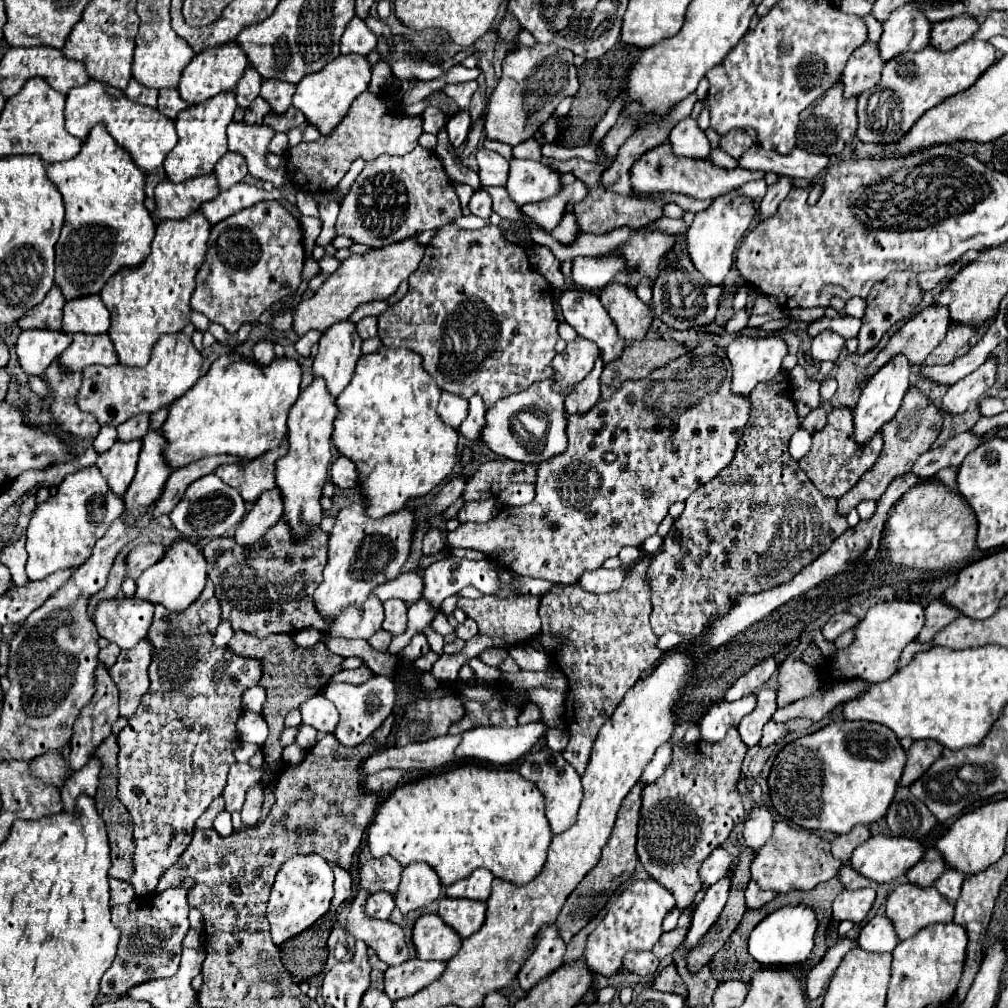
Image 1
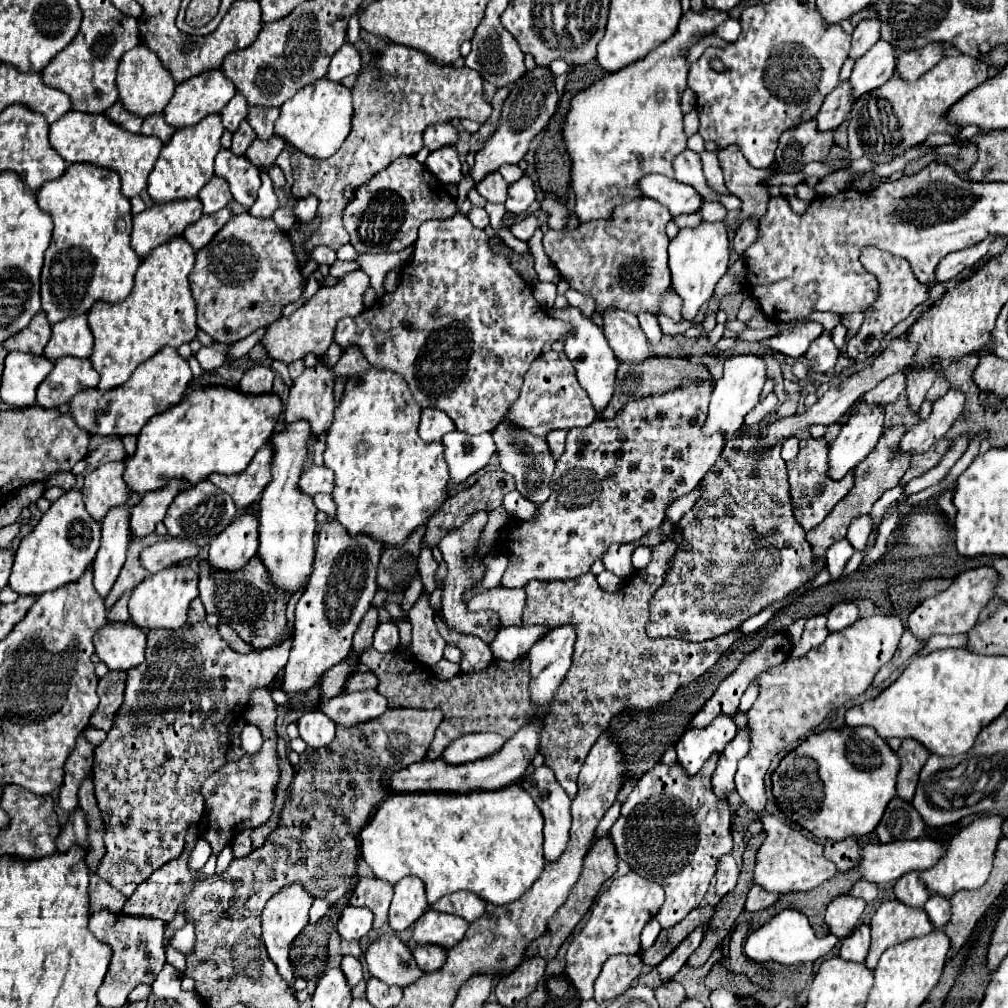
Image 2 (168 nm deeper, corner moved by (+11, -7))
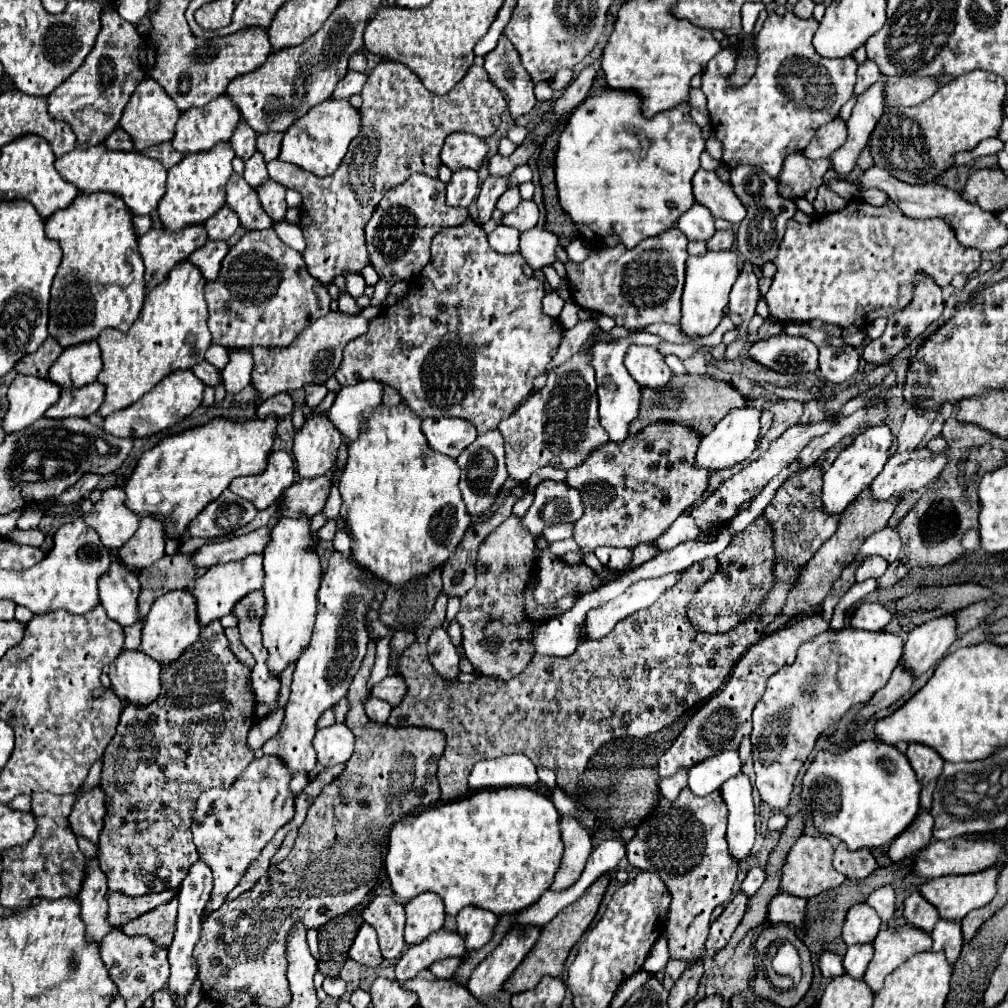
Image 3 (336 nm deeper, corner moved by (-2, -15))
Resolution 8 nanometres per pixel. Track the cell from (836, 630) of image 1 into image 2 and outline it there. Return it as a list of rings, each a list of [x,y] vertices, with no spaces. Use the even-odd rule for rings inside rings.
[[[841,602],[837,604],[829,614],[827,614],[827,630],[829,632],[839,632],[847,626],[851,626],[853,622],[857,622],[859,614],[853,602]]]

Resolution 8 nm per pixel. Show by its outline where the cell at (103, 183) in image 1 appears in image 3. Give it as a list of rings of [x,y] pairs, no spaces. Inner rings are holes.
[[[108,192],[80,194],[74,204],[70,204],[70,208],[58,210],[56,214],[52,214],[52,218],[46,220],[46,234],[50,240],[56,240],[64,252],[50,294],[50,336],[56,338],[62,348],[70,348],[82,342],[96,340],[106,328],[116,328],[126,334],[138,318],[146,296],[144,262],[138,254],[138,238],[132,226],[132,214],[128,212],[126,204],[118,196]]]

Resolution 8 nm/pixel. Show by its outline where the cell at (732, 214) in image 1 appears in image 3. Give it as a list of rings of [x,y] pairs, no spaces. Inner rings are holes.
[[[734,250],[728,252],[706,252],[702,258],[688,258],[686,264],[686,286],[682,294],[682,320],[680,332],[686,338],[708,336],[720,324],[724,308],[728,304],[730,290],[738,278],[738,258]]]

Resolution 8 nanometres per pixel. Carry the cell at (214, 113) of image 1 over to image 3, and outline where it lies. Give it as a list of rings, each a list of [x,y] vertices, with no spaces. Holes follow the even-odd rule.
[[[224,142],[224,144],[216,144],[216,148],[208,152],[184,156],[180,164],[168,170],[166,194],[158,204],[158,216],[166,230],[176,232],[186,226],[204,224],[224,206],[226,182],[232,174],[232,158],[234,158],[234,150],[230,148],[228,142]]]

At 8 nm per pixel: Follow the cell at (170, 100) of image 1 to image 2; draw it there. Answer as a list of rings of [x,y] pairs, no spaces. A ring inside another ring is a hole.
[[[155,114],[155,116],[147,116],[143,120],[143,126],[141,126],[141,134],[147,134],[147,136],[157,136],[161,138],[163,142],[167,142],[171,136],[173,136],[175,128],[171,128],[165,120],[163,120],[163,114]]]

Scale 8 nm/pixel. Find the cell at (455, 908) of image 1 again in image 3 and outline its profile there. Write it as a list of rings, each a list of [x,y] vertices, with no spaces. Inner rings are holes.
[[[442,928],[430,934],[424,942],[410,946],[400,956],[400,960],[396,962],[396,980],[398,982],[412,980],[420,970],[430,968],[434,962],[450,956],[462,958],[462,954],[464,954],[464,940],[460,940],[456,932],[448,932]]]

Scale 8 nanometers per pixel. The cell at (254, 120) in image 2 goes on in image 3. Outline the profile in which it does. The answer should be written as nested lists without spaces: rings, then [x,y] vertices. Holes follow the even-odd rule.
[[[268,132],[264,136],[258,136],[256,140],[256,150],[264,156],[266,162],[276,160],[280,154],[280,144],[282,144],[282,136],[280,132]]]

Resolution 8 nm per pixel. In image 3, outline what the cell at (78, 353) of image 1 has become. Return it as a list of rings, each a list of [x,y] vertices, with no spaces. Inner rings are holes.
[[[88,384],[88,388],[76,388],[70,392],[62,392],[60,400],[48,408],[46,418],[70,418],[70,416],[90,416],[96,414],[104,400],[102,384]]]

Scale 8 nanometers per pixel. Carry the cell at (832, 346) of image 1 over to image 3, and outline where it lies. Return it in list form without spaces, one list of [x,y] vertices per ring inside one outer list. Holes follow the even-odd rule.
[[[784,324],[784,332],[792,336],[804,336],[812,340],[820,350],[820,372],[830,382],[844,382],[856,370],[860,362],[860,354],[854,346],[848,346],[842,338],[830,335],[824,330],[816,330],[810,324]]]

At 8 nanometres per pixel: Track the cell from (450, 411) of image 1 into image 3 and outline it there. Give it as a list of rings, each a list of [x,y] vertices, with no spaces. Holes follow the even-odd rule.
[[[426,418],[422,420],[422,432],[434,452],[450,458],[460,456],[460,452],[478,438],[476,426],[470,420],[460,418]]]

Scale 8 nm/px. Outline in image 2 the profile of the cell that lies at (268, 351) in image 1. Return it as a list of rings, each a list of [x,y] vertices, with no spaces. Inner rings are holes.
[[[251,366],[243,380],[239,382],[239,388],[243,392],[251,392],[251,394],[263,394],[263,392],[271,392],[273,386],[273,370],[269,366]]]

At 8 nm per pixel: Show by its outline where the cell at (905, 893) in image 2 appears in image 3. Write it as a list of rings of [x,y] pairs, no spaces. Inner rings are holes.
[[[912,892],[906,898],[904,918],[906,918],[906,924],[910,924],[918,930],[924,930],[924,932],[932,932],[934,924],[938,922],[936,908],[932,908],[932,904],[928,904],[918,892]]]

